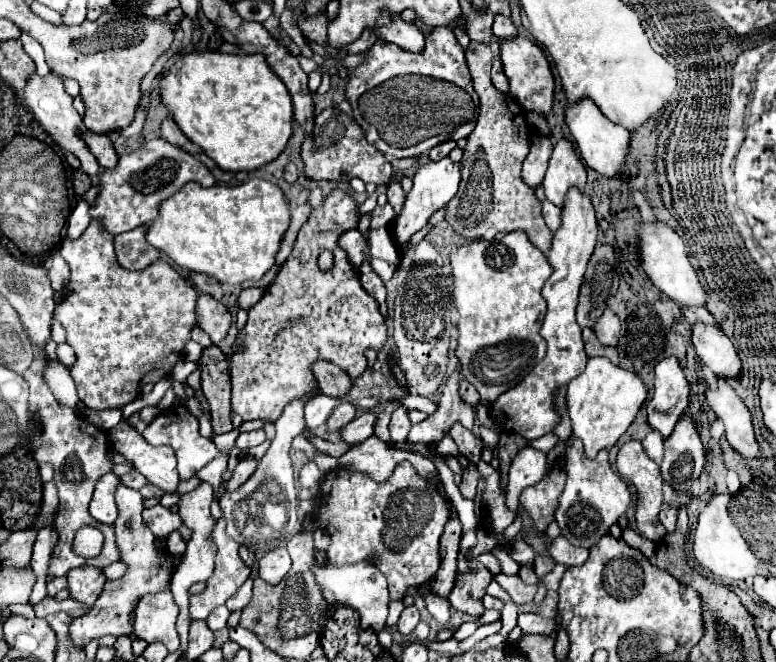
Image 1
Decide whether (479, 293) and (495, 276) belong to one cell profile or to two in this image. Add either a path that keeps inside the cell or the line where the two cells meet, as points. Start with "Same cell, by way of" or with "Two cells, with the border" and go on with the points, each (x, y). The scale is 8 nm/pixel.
Same cell, by way of (490, 286)

